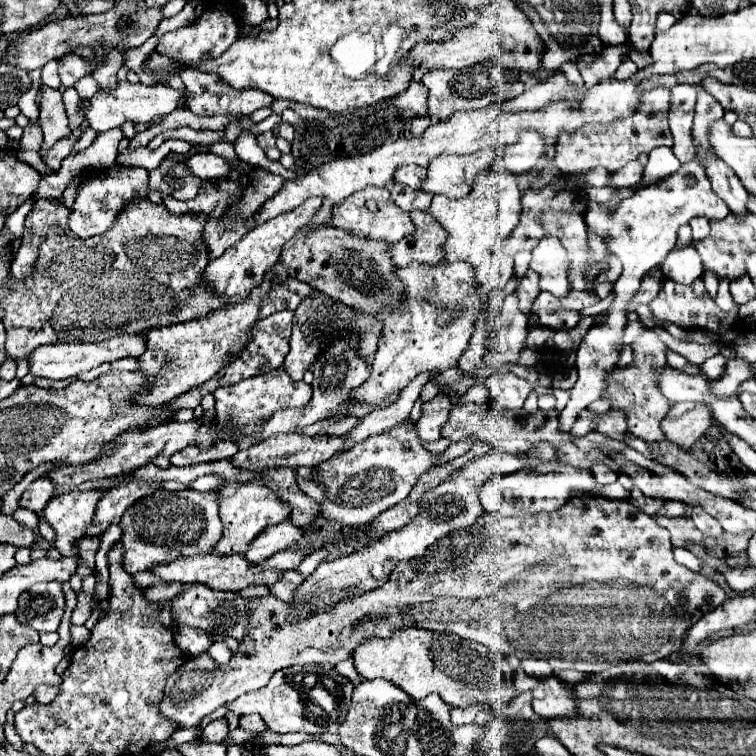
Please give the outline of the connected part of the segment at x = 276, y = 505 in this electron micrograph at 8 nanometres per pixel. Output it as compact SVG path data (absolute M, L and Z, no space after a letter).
M252 478L252 482L224 482L218 490L220 518L224 524L224 536L216 546L218 554L244 554L256 536L266 528L280 524L290 514L288 504L282 498L276 498L276 494L272 494L272 490L268 490L258 478Z

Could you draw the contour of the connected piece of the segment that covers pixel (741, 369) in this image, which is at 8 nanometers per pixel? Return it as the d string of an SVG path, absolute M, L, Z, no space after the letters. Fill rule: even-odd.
M740 358L726 362L720 378L710 380L710 394L718 398L738 398L738 388L752 378L752 364Z

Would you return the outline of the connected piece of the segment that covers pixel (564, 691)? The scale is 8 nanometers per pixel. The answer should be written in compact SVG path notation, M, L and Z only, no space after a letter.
M556 676L550 678L526 678L526 690L532 690L532 708L542 718L574 718L576 698L574 686L562 682Z

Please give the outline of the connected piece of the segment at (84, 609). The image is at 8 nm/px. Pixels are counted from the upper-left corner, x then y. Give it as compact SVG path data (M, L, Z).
M88 576L88 578L84 578L82 592L78 594L78 604L72 612L72 624L84 626L86 620L90 618L94 606L96 606L96 578Z

